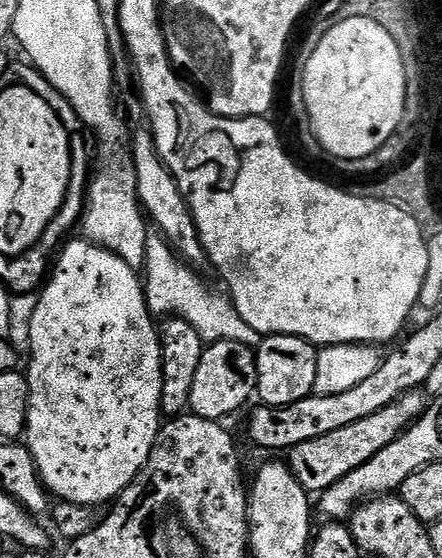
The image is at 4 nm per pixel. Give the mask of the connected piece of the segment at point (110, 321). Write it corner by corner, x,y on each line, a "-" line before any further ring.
84,238
78,240
70,239
68,243
60,249
59,255
55,260
55,267
52,269
51,275
48,277
47,283
40,289
39,295
36,297
37,305
33,308
33,317
29,320
29,372
27,371
27,379
29,381
29,412
25,416
24,439
27,441
27,447
33,461
37,466
37,472
41,475
41,482
46,489
58,501
67,504
87,504
90,506
98,506
97,504
108,505
110,502
116,501
121,493
133,483
133,479
141,473
141,468
149,461
149,456
153,453
153,447
157,444
157,435
161,433
163,423
163,413
161,411
161,395
163,394
163,362
161,361
161,333
158,325
155,323
155,317
149,313
149,307
145,301
145,286
142,277
139,275
138,269
132,268
127,262
123,262
123,258
119,258
113,252
108,252
106,248
101,248
98,244
90,244

